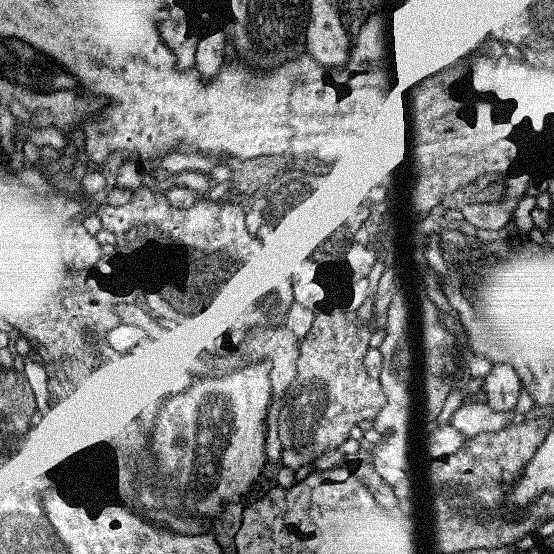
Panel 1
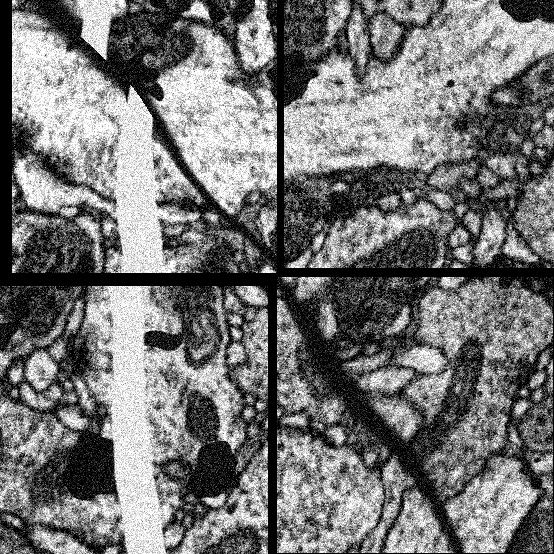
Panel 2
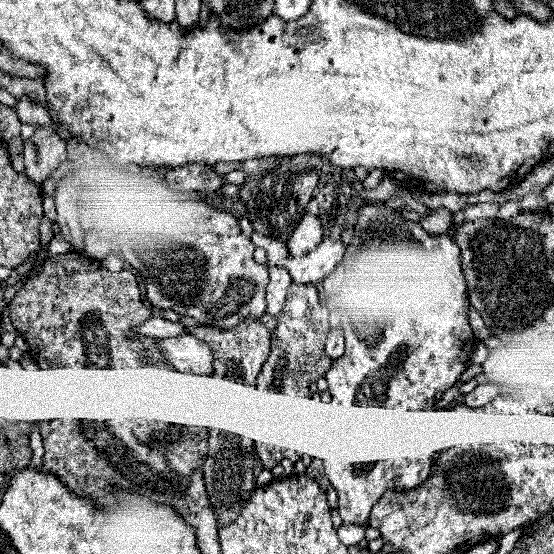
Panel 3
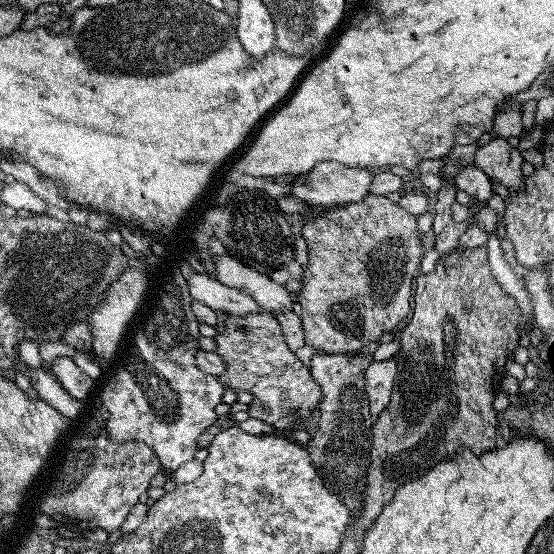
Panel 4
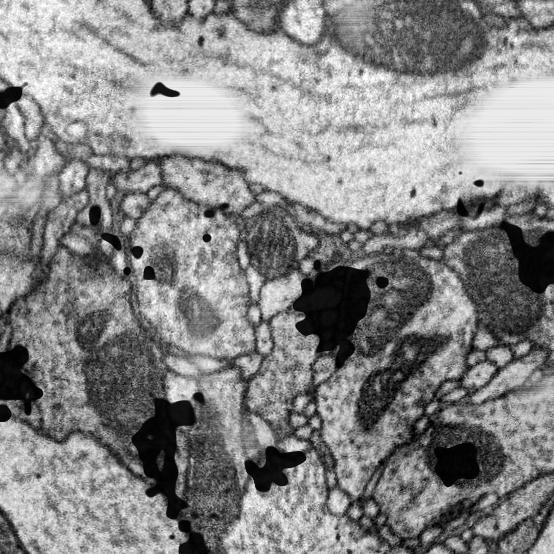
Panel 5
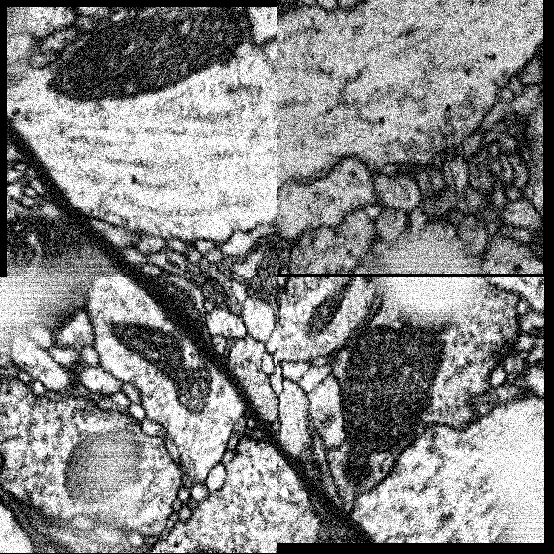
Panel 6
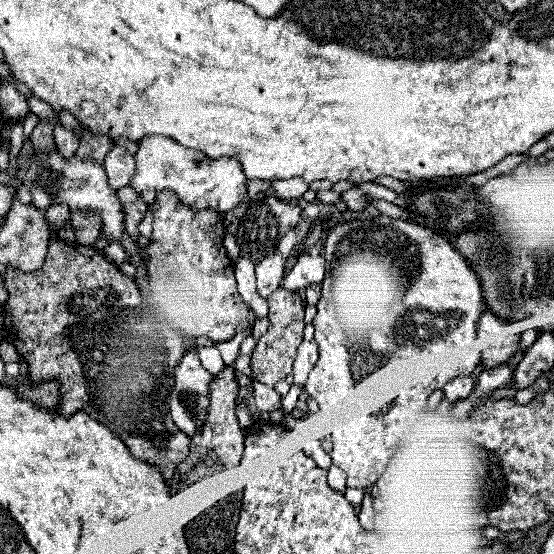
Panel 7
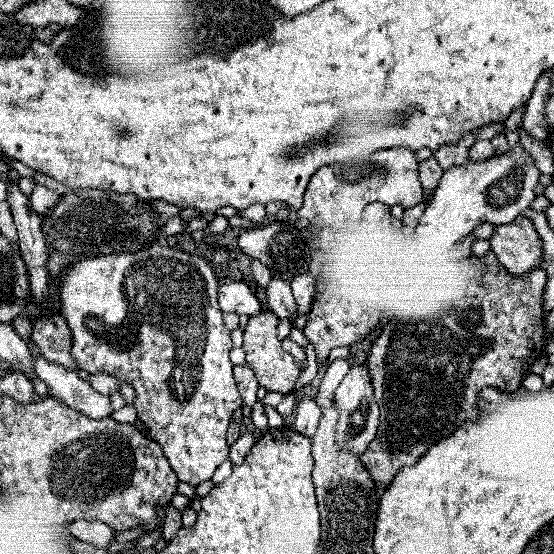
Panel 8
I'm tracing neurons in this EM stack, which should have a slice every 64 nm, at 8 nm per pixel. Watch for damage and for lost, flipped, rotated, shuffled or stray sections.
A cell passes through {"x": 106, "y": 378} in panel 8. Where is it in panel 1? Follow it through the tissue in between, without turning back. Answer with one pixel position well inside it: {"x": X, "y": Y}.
{"x": 502, "y": 387}

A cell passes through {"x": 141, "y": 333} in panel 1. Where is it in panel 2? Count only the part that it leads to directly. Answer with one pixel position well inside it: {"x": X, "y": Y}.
{"x": 431, "y": 360}

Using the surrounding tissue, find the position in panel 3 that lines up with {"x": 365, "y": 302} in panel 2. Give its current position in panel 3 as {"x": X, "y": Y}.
{"x": 185, "y": 277}

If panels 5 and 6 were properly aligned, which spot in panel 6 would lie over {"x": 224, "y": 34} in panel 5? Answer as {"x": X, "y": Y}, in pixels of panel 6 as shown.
{"x": 308, "y": 35}

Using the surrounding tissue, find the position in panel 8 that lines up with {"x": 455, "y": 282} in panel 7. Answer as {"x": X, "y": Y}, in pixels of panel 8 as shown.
{"x": 93, "y": 294}

